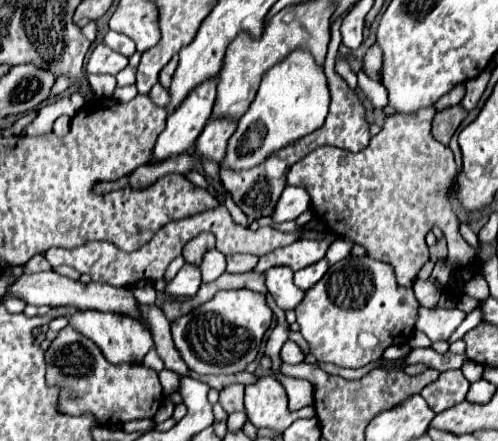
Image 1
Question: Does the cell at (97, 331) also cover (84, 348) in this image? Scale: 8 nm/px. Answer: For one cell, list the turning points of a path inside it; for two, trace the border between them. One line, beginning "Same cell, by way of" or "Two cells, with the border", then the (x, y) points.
Two cells, with the border (70, 324), (77, 332), (80, 332), (96, 343), (100, 351), (102, 351), (102, 355), (108, 361), (115, 364), (142, 364)

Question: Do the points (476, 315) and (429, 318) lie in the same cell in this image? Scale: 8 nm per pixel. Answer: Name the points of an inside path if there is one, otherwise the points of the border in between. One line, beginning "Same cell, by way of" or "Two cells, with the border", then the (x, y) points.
Two cells, with the border (447, 340), (456, 331), (459, 325), (464, 321), (467, 314)

